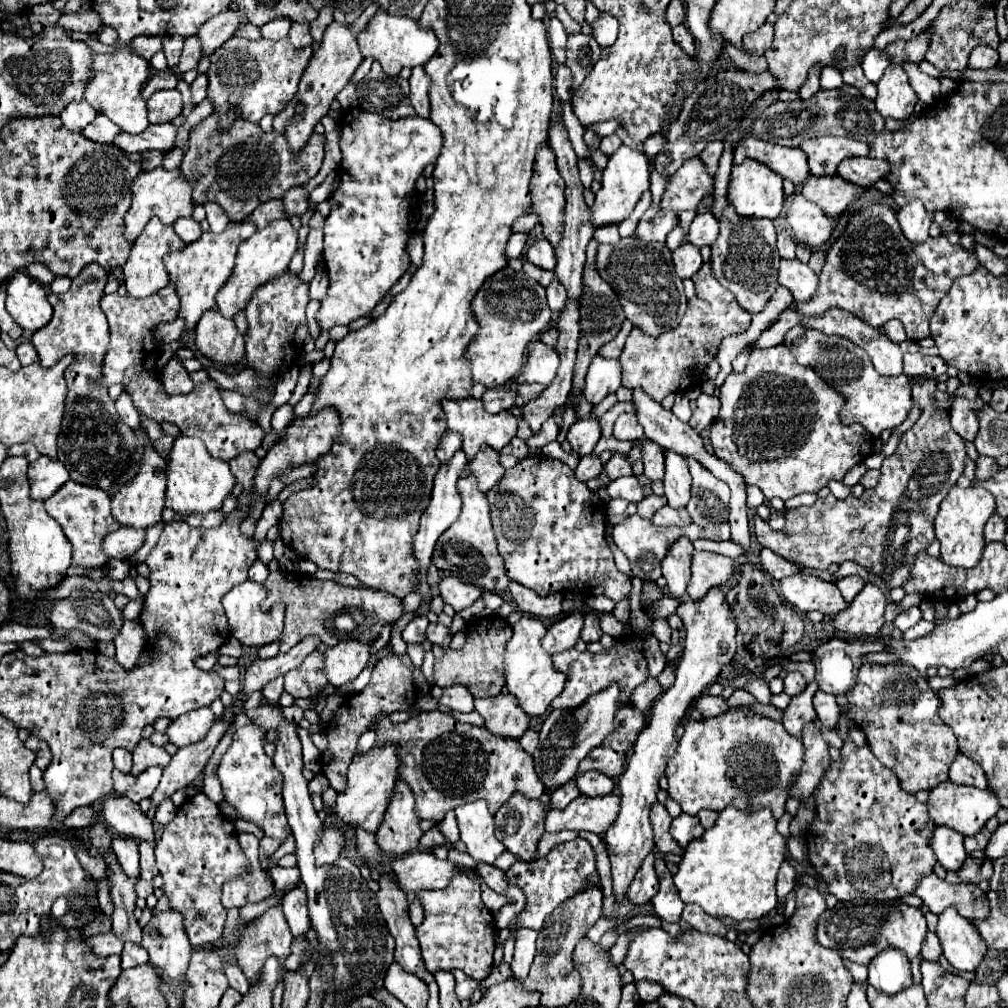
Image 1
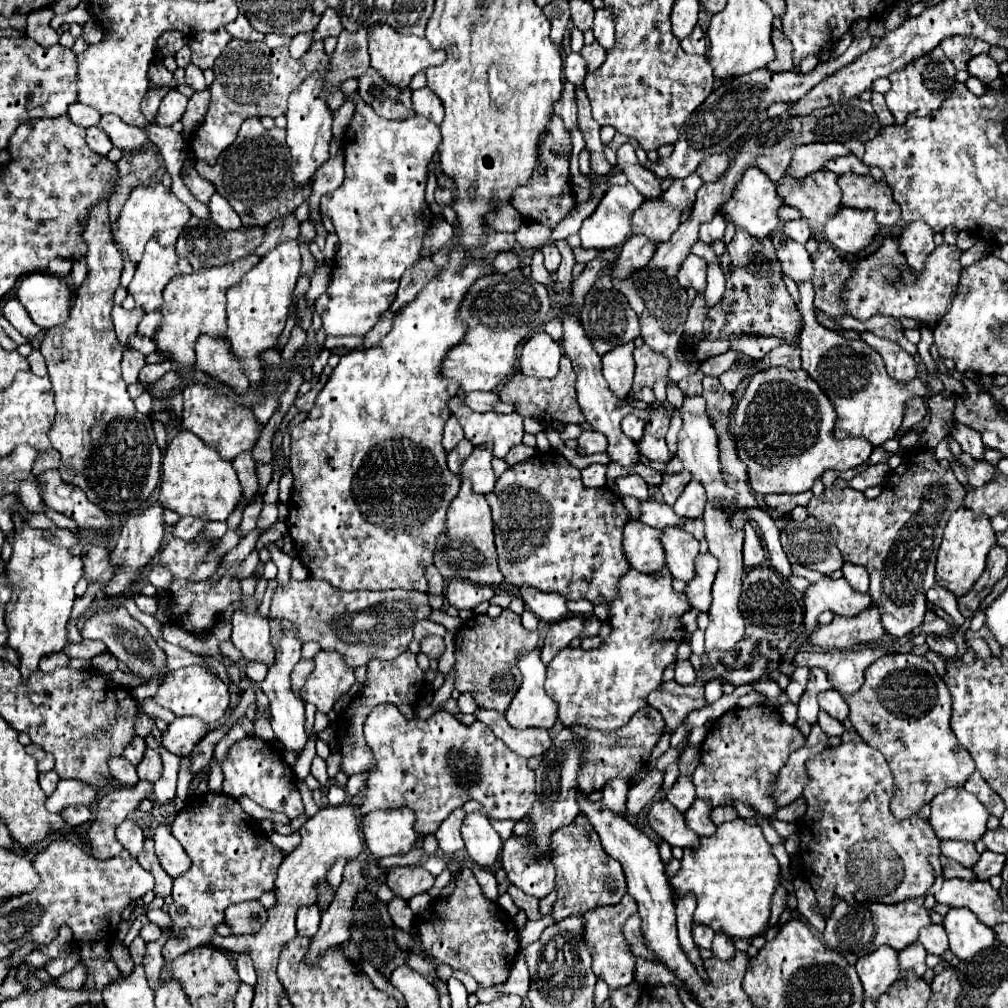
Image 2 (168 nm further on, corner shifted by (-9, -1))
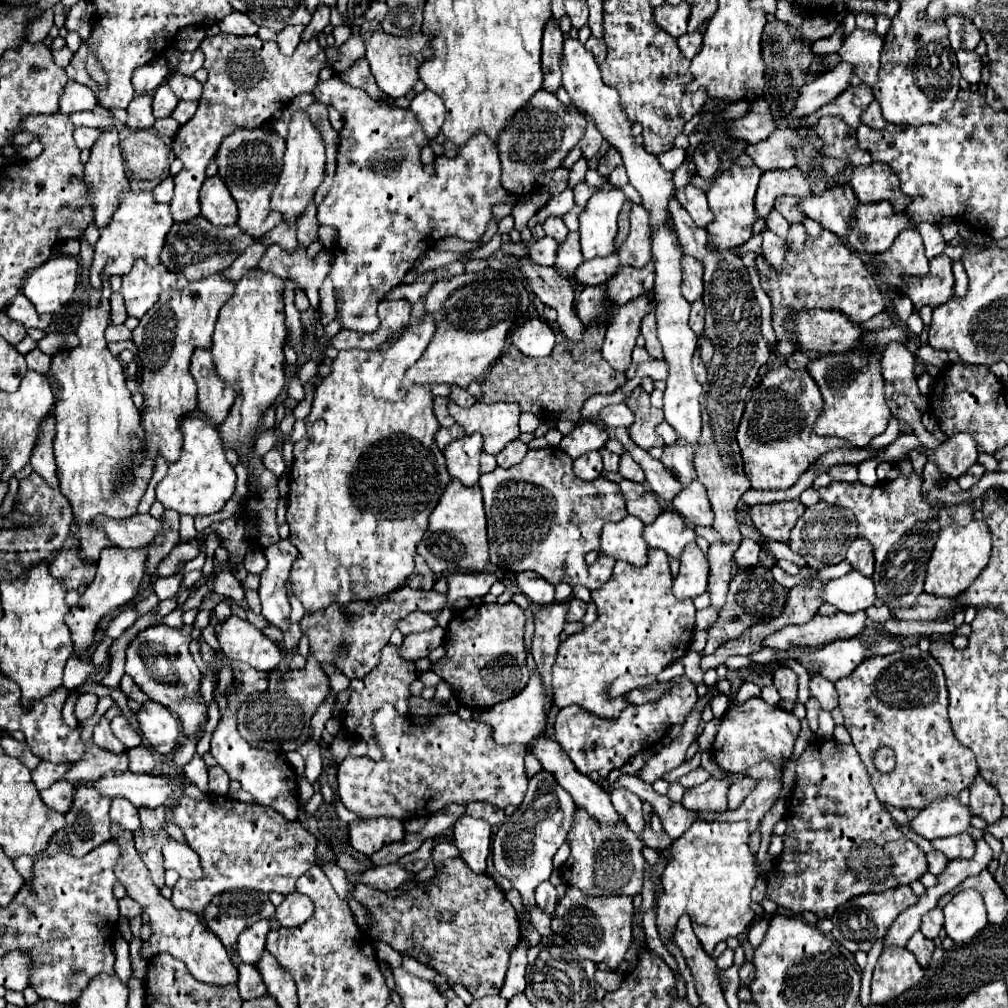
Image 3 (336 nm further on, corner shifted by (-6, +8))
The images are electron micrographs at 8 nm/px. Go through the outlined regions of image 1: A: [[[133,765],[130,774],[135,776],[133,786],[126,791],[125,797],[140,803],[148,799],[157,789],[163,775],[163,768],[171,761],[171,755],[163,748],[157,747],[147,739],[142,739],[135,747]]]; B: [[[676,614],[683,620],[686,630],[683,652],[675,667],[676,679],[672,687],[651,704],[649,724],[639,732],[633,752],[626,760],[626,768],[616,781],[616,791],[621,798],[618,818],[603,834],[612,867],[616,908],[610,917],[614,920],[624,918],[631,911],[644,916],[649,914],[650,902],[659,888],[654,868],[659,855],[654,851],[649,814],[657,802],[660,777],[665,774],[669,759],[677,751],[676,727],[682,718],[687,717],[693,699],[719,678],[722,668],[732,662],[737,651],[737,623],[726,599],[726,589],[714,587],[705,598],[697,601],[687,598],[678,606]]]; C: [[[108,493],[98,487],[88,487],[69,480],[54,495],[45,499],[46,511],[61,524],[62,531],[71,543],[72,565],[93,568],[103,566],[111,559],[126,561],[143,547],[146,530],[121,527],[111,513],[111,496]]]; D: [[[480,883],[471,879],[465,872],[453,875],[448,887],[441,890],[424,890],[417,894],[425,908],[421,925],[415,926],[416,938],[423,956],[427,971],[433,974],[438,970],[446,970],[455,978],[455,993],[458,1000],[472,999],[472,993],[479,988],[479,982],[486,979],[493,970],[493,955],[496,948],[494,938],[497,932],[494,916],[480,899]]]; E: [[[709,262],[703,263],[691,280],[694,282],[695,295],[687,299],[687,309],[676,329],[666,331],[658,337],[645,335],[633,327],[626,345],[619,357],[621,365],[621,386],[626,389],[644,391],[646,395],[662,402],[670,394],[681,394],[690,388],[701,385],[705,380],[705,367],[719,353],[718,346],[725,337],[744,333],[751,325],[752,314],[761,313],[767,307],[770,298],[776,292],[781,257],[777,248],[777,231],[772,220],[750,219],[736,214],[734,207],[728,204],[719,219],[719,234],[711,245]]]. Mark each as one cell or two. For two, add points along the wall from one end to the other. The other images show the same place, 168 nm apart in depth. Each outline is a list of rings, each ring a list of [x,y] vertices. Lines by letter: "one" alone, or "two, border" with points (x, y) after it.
A: two, border (162, 768), (156, 765), (148, 766), (135, 776)
B: two, border (653, 851), (643, 860), (624, 893), (624, 896), (630, 902), (649, 903)
C: two, border (121, 527), (111, 530), (101, 542), (101, 550), (110, 559)
D: two, border (450, 971), (454, 968), (460, 968), (478, 982)
E: two, border (709, 262), (713, 276), (751, 314)

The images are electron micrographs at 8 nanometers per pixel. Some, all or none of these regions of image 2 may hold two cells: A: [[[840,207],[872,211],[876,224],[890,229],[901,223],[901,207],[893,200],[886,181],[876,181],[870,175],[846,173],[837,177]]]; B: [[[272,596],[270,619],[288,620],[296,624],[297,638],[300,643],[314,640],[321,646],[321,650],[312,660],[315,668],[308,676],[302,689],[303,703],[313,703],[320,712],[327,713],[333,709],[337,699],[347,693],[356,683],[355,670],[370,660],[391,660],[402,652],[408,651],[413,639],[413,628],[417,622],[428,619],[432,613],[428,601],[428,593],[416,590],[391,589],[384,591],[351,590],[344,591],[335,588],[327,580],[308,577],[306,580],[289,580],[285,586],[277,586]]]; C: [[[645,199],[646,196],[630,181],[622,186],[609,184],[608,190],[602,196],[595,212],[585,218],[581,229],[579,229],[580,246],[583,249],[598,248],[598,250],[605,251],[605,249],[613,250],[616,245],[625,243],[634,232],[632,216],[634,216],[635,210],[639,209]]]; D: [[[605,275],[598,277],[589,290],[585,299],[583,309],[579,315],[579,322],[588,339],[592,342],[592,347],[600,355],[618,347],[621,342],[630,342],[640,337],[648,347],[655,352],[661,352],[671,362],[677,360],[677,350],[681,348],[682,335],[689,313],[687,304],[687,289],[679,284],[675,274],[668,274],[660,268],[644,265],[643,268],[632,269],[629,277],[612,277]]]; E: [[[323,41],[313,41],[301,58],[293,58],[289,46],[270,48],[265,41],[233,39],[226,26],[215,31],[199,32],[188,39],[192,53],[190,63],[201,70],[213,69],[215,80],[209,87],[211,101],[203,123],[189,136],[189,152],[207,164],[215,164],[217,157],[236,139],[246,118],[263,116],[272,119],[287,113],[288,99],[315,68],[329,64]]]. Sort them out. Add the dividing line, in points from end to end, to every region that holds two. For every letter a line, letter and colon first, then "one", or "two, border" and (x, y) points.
A: one
B: two, border (321, 649), (338, 651), (355, 668)
C: one
D: two, border (609, 276), (613, 285), (624, 296), (628, 305), (636, 313), (640, 334)
E: two, border (232, 38), (214, 60), (213, 68)

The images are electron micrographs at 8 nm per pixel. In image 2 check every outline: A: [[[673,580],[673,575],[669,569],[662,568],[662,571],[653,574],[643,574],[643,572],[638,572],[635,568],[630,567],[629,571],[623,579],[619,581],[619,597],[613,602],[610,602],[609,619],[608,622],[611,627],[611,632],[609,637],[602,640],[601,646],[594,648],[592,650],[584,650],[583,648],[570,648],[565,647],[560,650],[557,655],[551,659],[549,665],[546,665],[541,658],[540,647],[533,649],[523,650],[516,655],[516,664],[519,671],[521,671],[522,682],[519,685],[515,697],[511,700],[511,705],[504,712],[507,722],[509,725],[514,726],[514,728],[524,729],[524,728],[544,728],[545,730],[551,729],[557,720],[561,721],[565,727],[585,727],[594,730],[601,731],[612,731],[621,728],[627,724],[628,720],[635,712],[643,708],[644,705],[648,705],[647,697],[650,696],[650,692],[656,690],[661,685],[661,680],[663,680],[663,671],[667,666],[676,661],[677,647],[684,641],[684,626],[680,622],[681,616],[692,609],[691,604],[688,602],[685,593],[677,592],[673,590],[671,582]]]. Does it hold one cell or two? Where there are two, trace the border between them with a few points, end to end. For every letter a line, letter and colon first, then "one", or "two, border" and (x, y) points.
A: two, border (546, 665), (543, 689), (556, 703), (558, 719)

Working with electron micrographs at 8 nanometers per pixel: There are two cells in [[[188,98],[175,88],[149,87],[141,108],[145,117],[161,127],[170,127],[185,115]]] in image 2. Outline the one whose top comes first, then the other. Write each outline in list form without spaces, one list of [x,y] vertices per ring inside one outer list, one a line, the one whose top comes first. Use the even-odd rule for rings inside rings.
[[[149,87],[145,96],[143,97],[143,101],[141,101],[141,108],[145,117],[150,121],[154,121],[155,116],[157,114],[158,108],[160,106],[160,102],[163,101],[165,96],[168,96],[168,92],[174,91],[175,88],[165,88],[163,87]]]
[[[176,89],[168,92],[168,96],[160,102],[154,123],[161,127],[170,127],[180,121],[185,115],[188,106],[188,98]]]

